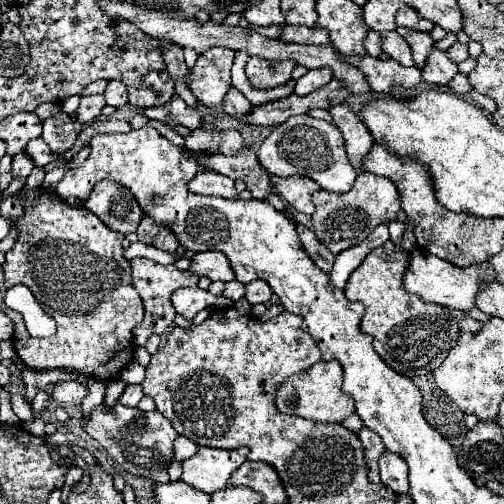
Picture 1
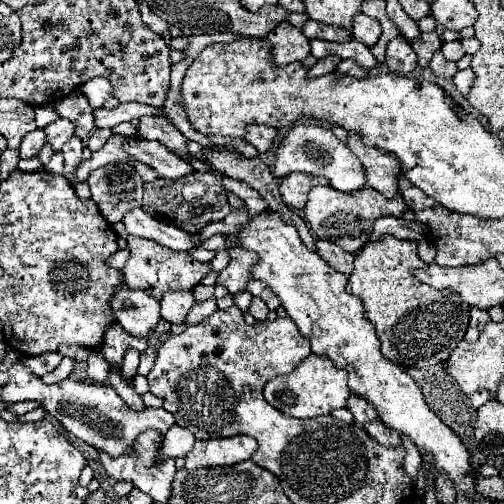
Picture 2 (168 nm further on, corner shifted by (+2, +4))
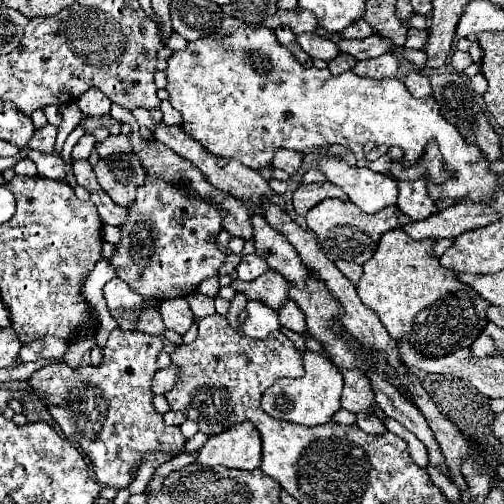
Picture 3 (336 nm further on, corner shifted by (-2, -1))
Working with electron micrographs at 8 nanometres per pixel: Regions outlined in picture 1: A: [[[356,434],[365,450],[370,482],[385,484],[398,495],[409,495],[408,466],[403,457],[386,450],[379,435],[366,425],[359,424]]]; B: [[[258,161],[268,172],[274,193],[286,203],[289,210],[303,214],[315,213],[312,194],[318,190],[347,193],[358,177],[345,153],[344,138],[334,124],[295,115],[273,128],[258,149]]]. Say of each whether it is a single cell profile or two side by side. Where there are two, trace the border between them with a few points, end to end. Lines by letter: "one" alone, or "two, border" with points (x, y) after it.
A: two, border (385, 449), (377, 461), (380, 482)
B: two, border (270, 175), (286, 177), (298, 173), (311, 177), (322, 188)

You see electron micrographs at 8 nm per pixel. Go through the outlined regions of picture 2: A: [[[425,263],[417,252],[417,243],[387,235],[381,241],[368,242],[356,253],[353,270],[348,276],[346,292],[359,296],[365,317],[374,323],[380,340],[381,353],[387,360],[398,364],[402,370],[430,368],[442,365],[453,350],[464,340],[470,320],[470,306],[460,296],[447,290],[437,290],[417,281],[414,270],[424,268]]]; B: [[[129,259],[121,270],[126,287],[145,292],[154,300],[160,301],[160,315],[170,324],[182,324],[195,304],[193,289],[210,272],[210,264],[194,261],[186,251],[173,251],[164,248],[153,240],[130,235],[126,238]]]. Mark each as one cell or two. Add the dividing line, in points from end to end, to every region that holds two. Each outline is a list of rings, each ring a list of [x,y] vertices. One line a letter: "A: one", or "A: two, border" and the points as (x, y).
A: one
B: two, border (192, 289), (167, 291), (161, 297), (161, 300)

